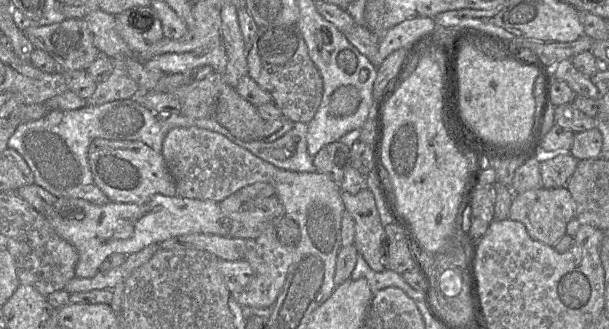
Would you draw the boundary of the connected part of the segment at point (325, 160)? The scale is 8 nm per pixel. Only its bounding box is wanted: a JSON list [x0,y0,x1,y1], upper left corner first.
[313,141,352,186]

